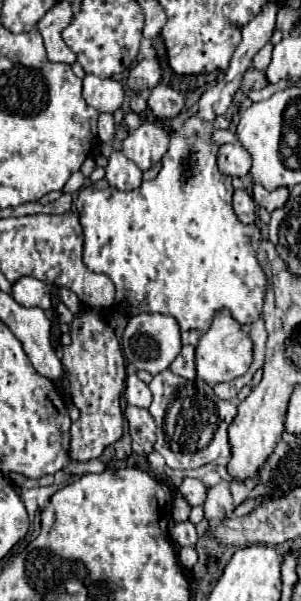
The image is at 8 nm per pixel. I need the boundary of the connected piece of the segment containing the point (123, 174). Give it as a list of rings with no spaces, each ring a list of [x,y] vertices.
[[[113,151],[107,165],[107,177],[111,187],[117,187],[121,191],[131,191],[141,185],[141,169],[127,159],[121,151]]]

